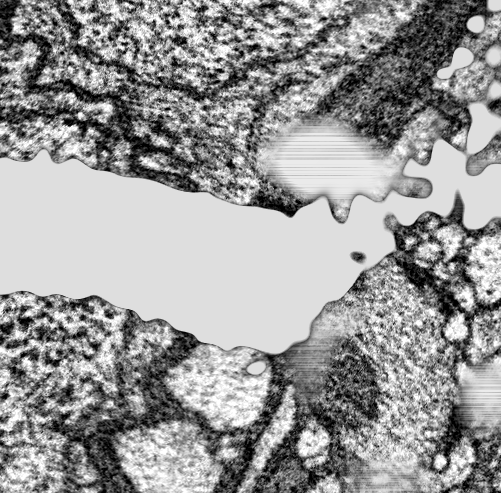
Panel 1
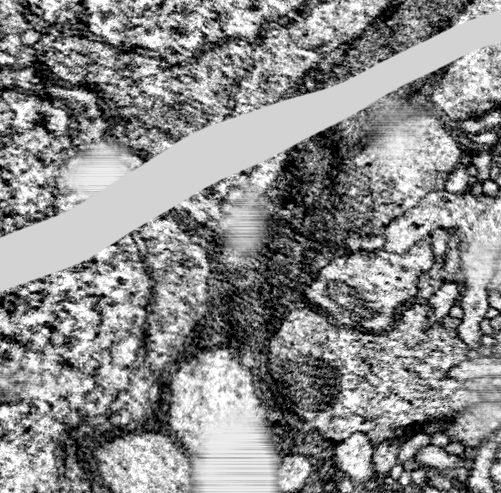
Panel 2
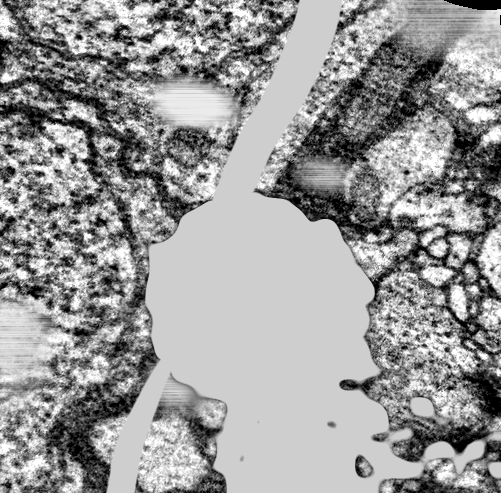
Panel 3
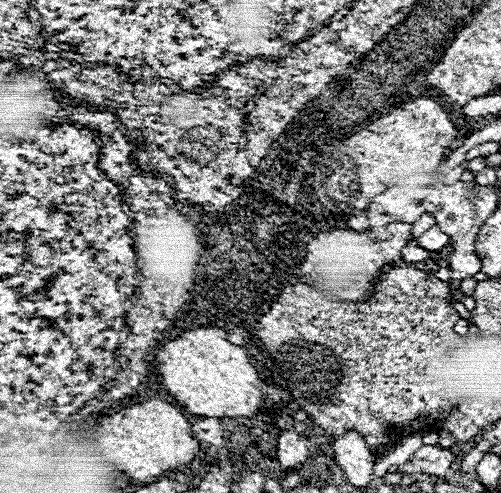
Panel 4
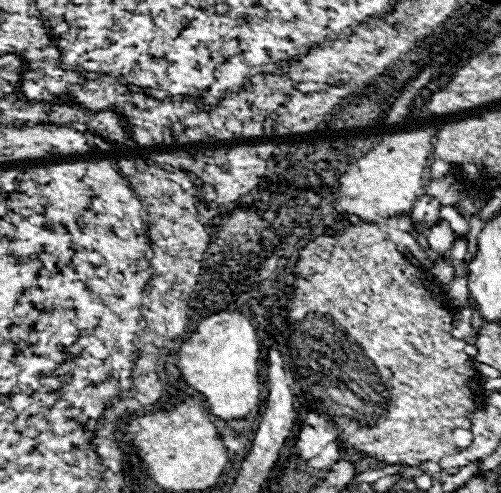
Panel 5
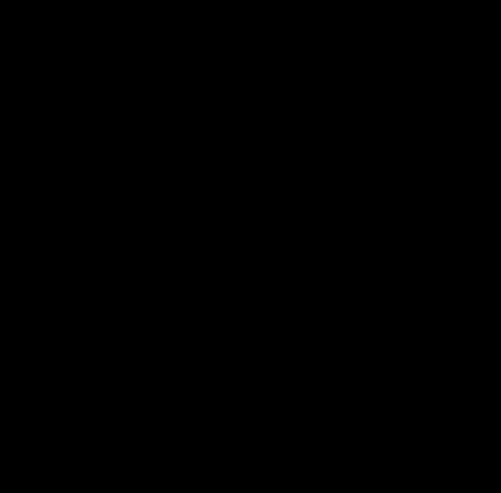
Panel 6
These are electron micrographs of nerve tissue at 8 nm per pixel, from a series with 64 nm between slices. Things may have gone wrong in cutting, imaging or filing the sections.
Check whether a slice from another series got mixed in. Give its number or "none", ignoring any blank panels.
none

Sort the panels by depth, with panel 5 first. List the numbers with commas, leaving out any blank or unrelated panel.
5, 1, 3, 4, 2

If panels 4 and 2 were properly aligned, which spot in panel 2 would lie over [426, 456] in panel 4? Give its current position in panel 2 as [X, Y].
[438, 454]

